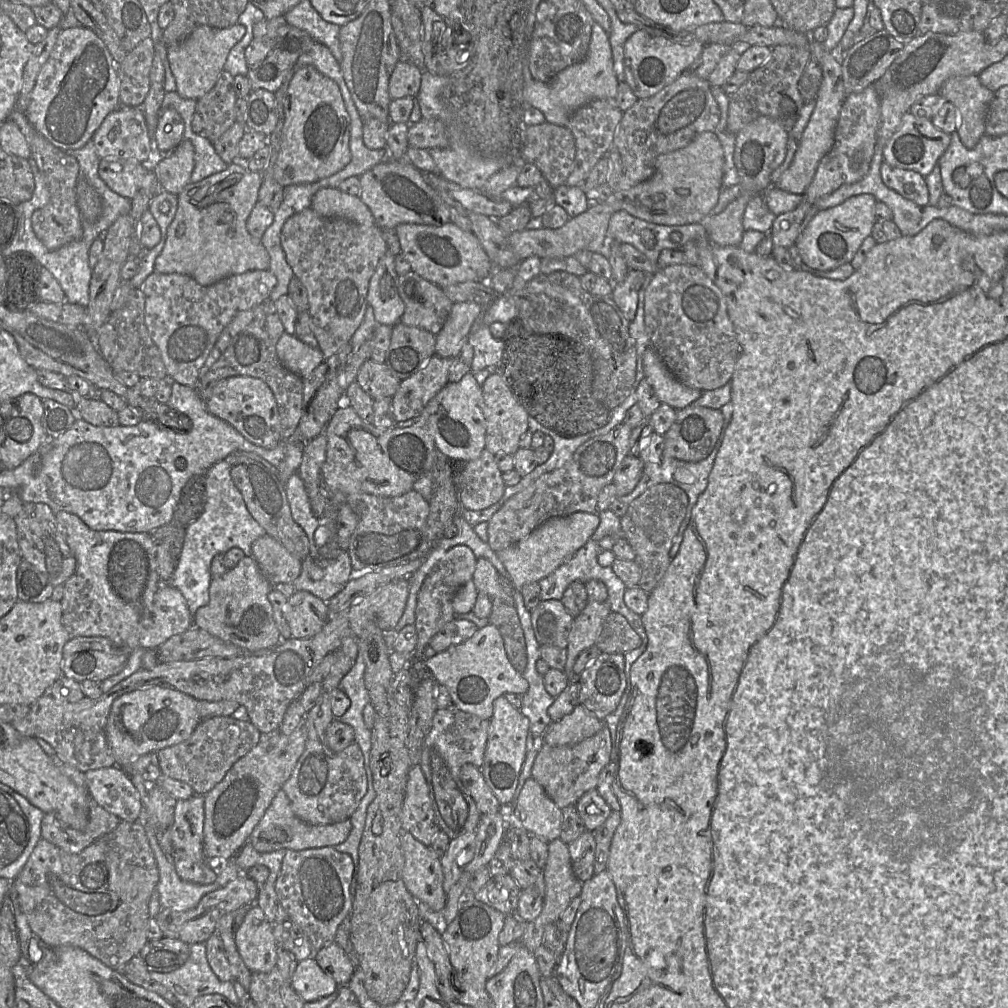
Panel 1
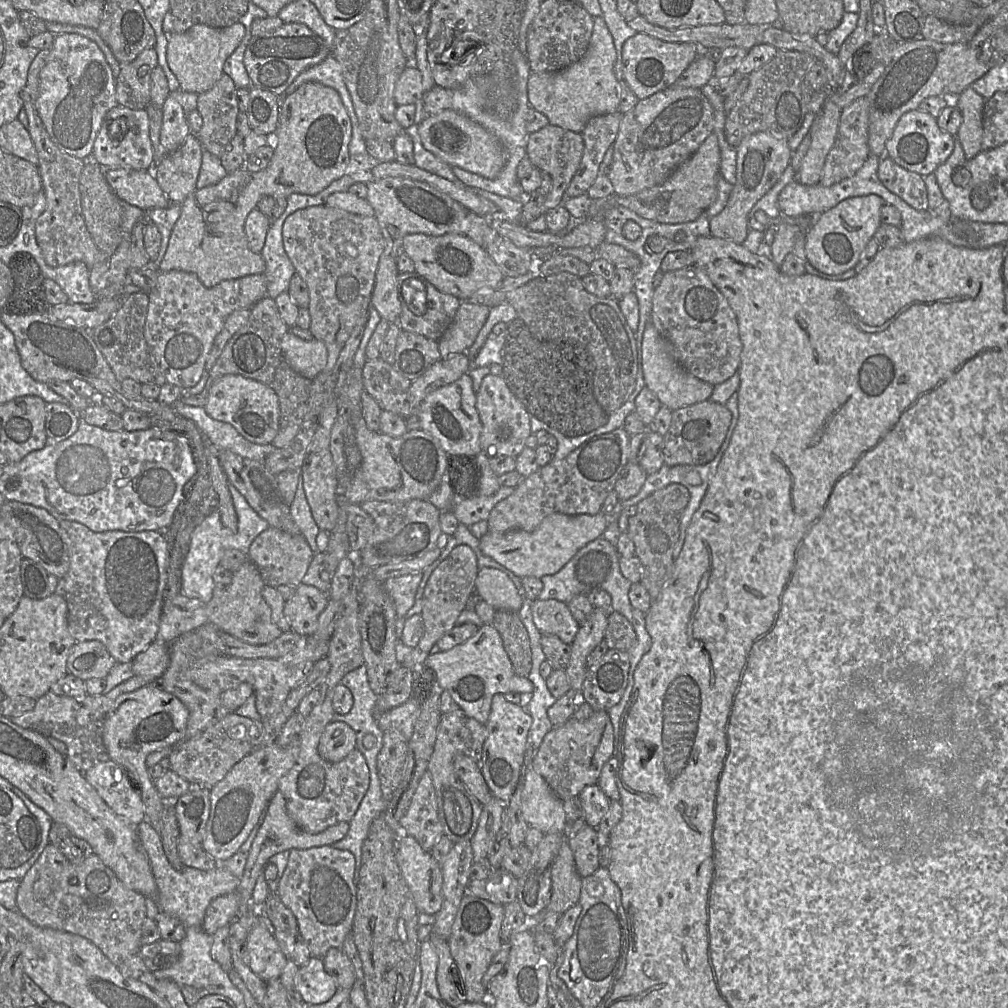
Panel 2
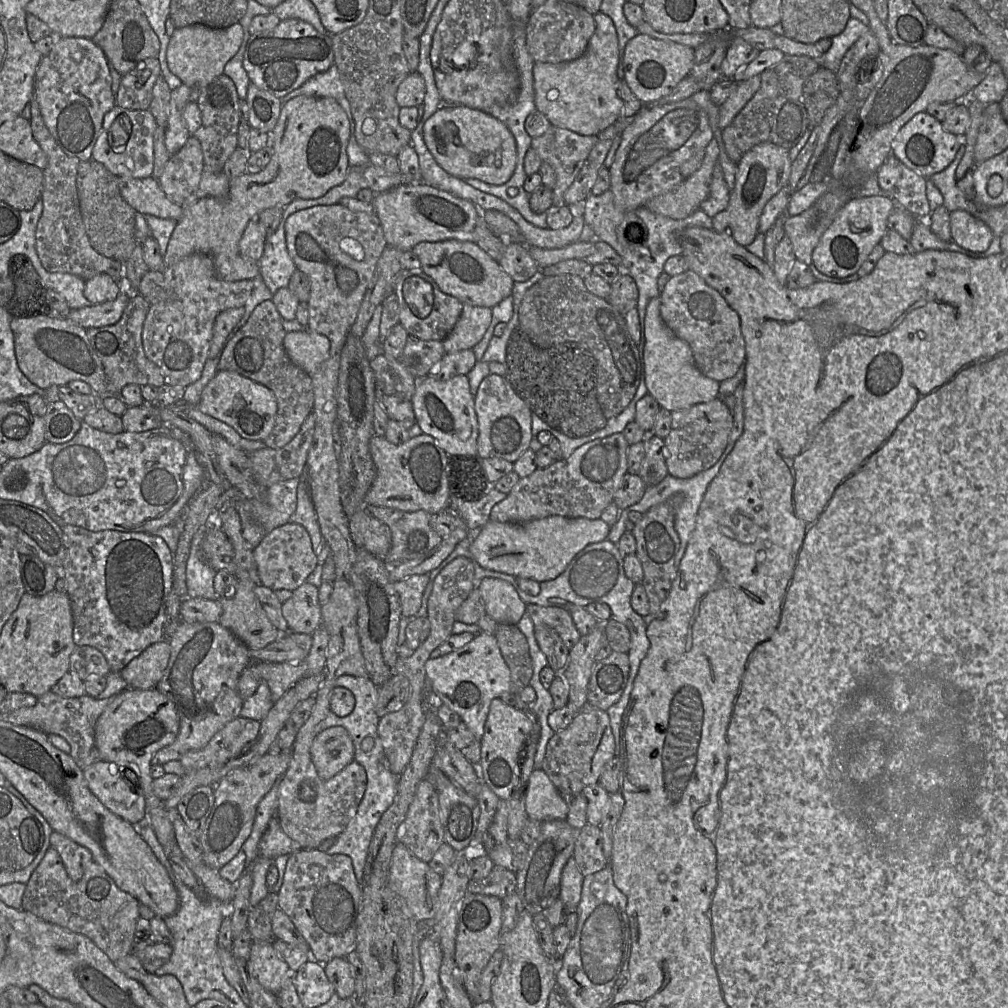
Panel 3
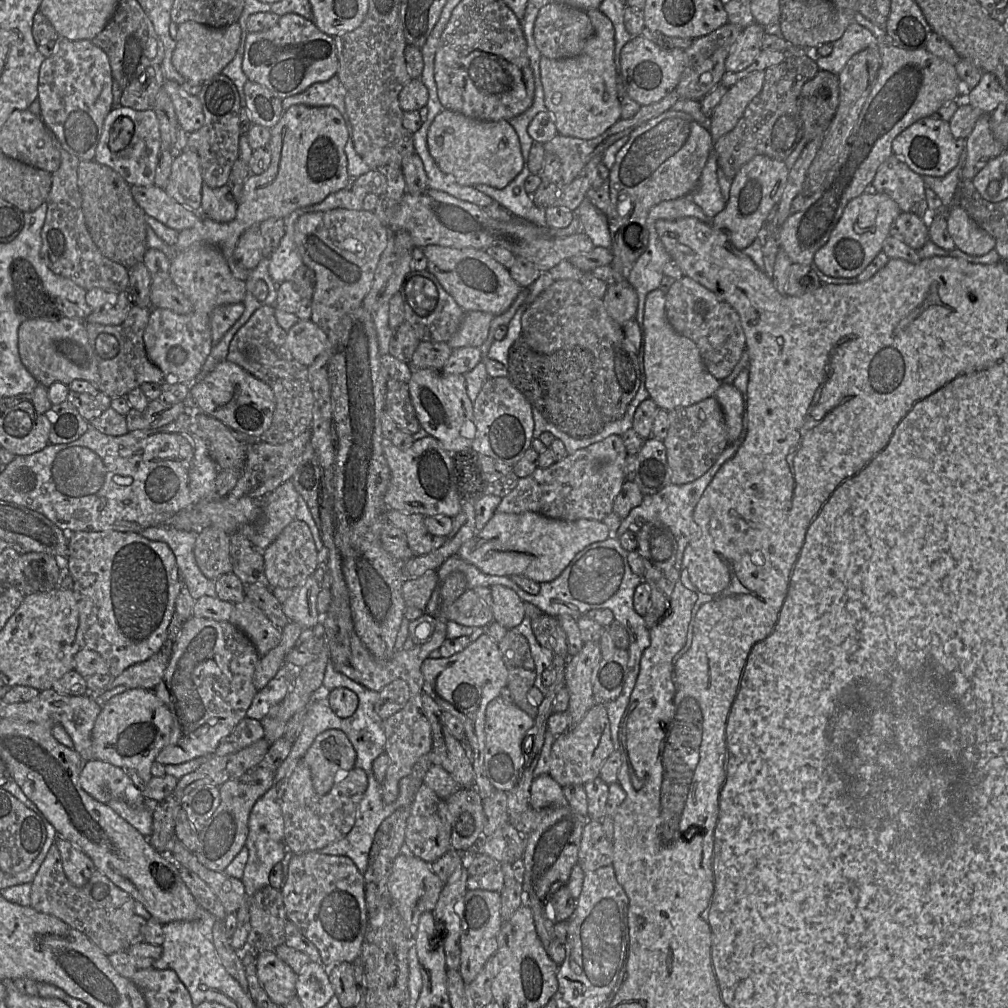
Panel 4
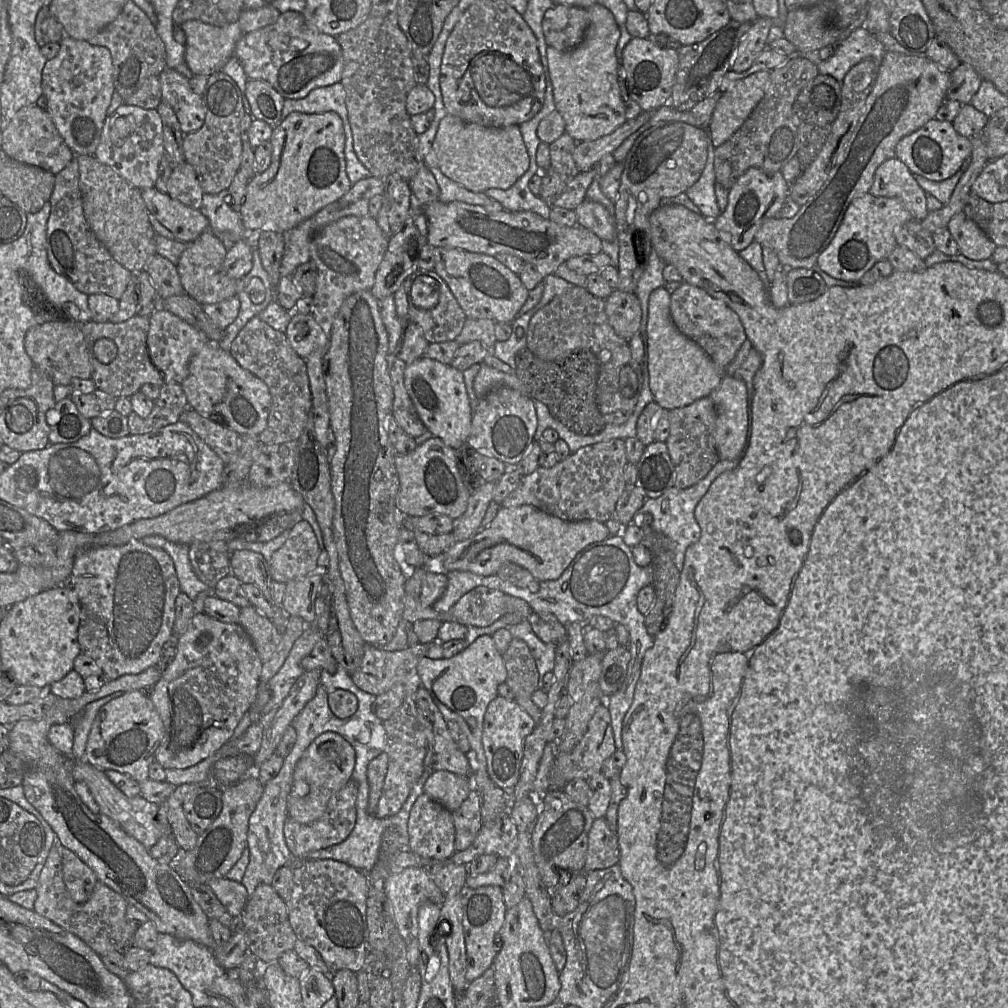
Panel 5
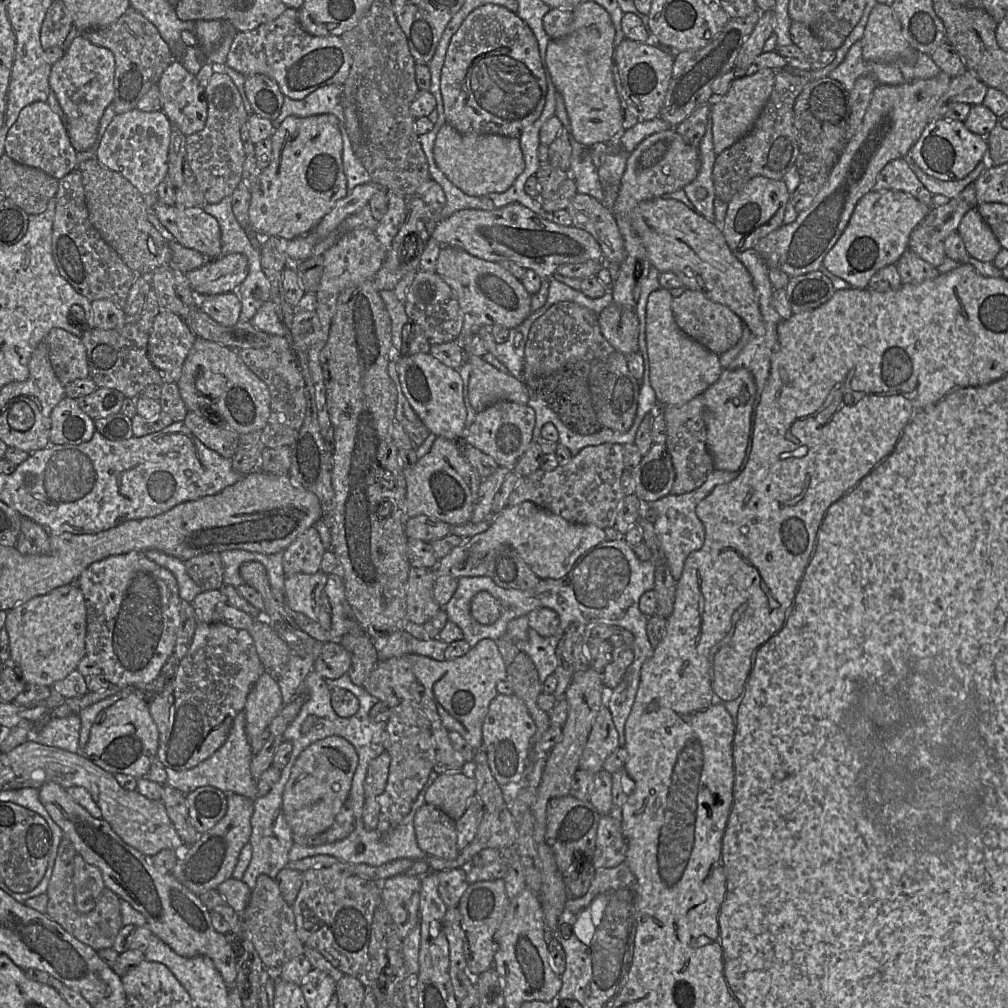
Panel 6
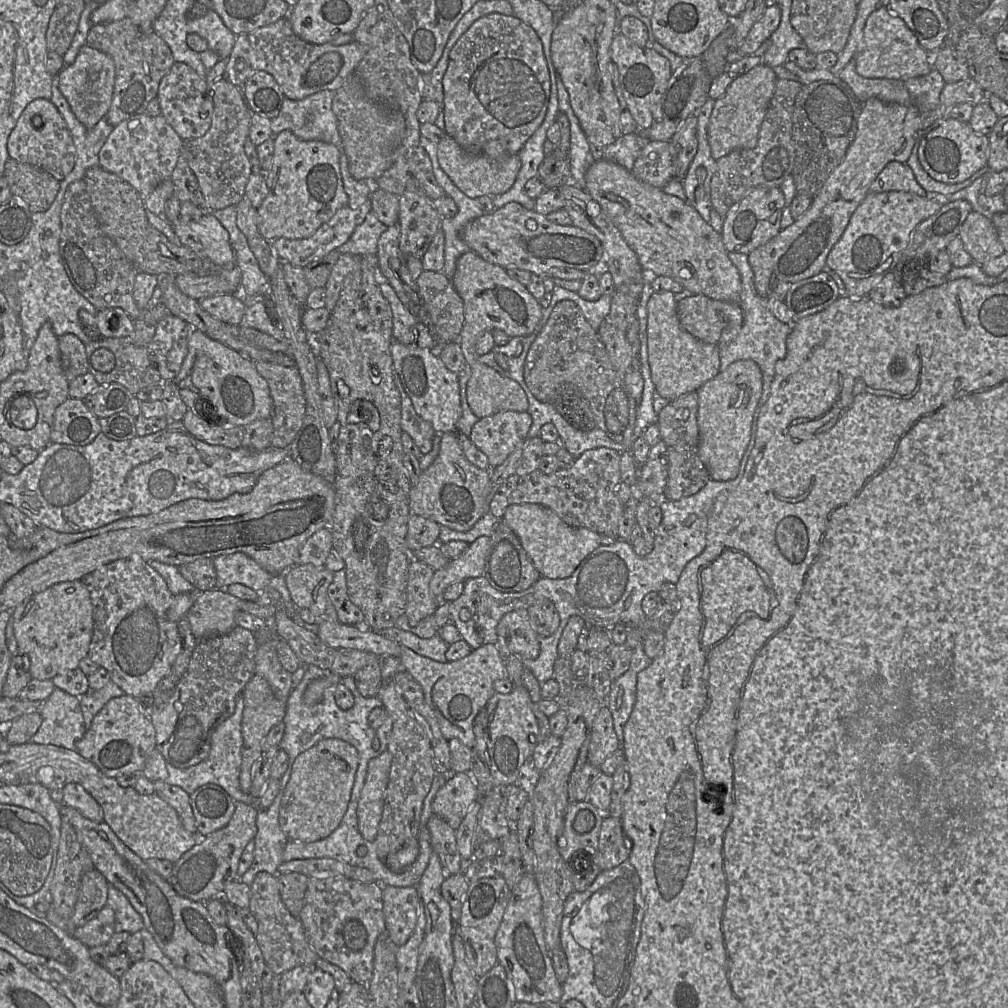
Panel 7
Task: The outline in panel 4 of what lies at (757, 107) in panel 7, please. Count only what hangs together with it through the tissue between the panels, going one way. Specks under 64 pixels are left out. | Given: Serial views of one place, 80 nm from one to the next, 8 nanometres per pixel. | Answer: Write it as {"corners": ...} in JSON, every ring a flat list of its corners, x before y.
{"corners":[[756,71,736,82,714,109,710,118,710,134,714,142,731,131,751,100,762,90,764,71]]}

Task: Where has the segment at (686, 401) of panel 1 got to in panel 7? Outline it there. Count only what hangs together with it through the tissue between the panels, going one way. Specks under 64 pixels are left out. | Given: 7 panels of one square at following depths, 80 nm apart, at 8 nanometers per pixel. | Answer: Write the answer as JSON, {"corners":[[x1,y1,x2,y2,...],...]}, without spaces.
{"corners":[[672,291,654,292,648,301,647,313,648,361,655,391,661,397,671,402,683,394,697,392,705,382,711,380,720,372,718,345,701,342,682,327,677,314,677,301]]}

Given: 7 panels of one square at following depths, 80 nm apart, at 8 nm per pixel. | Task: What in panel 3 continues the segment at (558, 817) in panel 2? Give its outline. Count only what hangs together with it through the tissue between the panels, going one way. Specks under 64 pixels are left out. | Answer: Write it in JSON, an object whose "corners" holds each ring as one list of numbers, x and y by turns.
{"corners":[[534,769,530,775,525,807,529,819,539,822,566,820,568,815,562,794,542,769]]}

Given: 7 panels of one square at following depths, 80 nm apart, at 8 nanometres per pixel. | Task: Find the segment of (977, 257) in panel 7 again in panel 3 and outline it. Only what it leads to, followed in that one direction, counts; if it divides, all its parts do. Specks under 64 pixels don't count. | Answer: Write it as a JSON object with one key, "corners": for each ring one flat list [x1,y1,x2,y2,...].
{"corners":[[964,210,950,212,950,229,952,240,973,252,986,251,994,237,989,226]]}

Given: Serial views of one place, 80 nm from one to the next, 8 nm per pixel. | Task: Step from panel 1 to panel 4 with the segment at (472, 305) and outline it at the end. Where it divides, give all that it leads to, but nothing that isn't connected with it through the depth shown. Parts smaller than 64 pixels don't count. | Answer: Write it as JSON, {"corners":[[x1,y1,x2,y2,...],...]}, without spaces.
{"corners":[[466,312,459,328,447,344,451,349,467,346,479,348,488,336,493,317,489,312]]}

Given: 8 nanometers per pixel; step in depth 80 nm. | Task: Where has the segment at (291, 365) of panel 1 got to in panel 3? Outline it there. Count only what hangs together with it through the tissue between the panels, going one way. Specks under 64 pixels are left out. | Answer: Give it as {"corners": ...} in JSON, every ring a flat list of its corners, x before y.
{"corners":[[307,328,286,333,283,346,291,362,311,375,328,358,330,341,326,336]]}

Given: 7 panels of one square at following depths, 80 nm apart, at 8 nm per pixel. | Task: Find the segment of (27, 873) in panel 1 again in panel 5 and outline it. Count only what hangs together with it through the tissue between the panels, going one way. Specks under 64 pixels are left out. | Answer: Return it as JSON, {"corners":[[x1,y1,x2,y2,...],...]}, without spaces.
{"corners":[[58,844,52,846,35,890,37,898,33,910,37,914,76,935,100,956,112,951,119,951,119,943,127,923,128,902,98,880,90,898,84,903,76,903,71,898,64,882,62,857,58,850]]}

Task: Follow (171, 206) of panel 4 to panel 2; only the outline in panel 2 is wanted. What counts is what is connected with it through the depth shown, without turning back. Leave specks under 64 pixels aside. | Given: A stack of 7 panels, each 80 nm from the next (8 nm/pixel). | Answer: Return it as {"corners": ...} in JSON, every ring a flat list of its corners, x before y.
{"corners":[[107,168,105,177,119,199,144,212,154,208,167,208,171,203,159,187,153,171]]}

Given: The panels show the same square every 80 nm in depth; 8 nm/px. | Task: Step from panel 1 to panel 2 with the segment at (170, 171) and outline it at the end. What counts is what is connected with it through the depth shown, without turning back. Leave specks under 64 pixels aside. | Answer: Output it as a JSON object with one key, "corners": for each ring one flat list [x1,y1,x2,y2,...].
{"corners":[[193,134,153,167,154,177,172,203,181,204,195,189,202,161,202,146]]}

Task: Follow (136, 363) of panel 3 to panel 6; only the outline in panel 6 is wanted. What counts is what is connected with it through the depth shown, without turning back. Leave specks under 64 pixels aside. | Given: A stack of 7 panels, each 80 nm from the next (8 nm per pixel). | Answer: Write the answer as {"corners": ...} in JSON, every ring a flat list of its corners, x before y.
{"corners":[[128,320,119,329,86,328,82,341,86,349,89,377,96,386,115,389,126,398,137,398,148,385,162,385,162,375,148,358,148,338,149,333,142,331,134,320]]}

